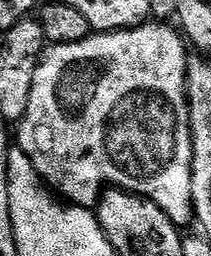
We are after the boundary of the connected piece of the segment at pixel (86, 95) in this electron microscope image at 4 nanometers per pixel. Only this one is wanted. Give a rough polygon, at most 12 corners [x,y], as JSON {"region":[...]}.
{"region":[[144,22],[39,59],[17,146],[64,201],[192,223],[189,45]]}

